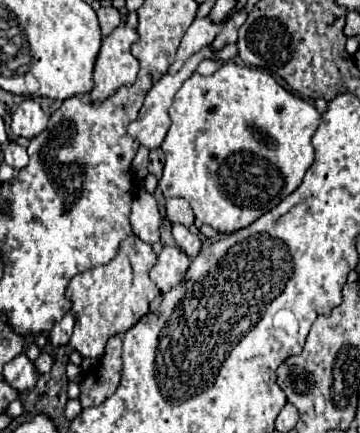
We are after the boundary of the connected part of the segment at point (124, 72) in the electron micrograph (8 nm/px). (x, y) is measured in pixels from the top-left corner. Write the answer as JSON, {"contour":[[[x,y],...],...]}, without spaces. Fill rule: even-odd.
{"contour":[[[119,25],[111,35],[107,35],[103,39],[101,51],[95,61],[95,71],[93,71],[95,87],[89,91],[91,101],[105,101],[115,89],[119,89],[123,85],[131,85],[135,81],[137,71],[139,71],[139,63],[137,63],[137,59],[133,59],[131,51],[129,51],[135,41],[137,41],[137,31],[129,29],[127,25]]]}

